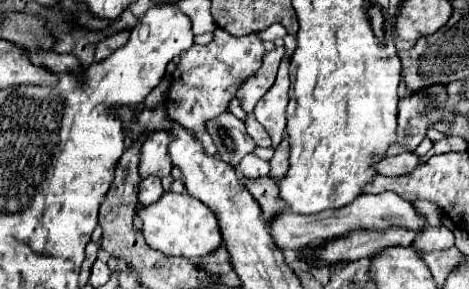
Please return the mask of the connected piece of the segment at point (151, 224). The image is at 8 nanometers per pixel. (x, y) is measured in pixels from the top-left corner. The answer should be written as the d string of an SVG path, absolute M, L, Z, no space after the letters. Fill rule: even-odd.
M143 178L139 182L139 204L145 208L137 210L137 218L141 220L141 232L147 244L167 256L181 256L181 258L201 258L221 246L221 234L215 216L203 202L189 194L173 194L165 192L163 196L161 180L159 178Z

